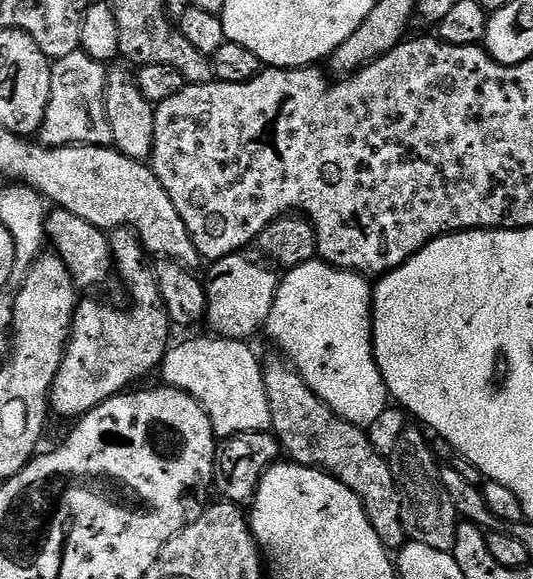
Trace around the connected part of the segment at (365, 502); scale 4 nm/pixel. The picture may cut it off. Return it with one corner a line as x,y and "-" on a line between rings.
276,358
264,360
262,375
266,385
267,401
270,402
271,431
276,435
278,443
281,444
282,452
292,462
302,463
305,467
320,468
327,474
334,475
343,485
347,485
347,489
351,489
361,498
361,504
365,507
367,517
386,548
400,549
404,547
407,536
401,520
401,493
397,490
397,482
393,480
388,458
373,448
366,428
356,427
355,424
341,419
312,391
307,385
307,381
303,381
303,377
292,365
284,358

